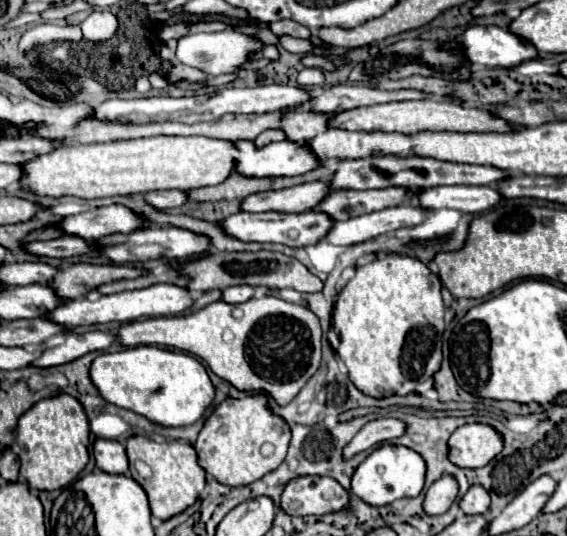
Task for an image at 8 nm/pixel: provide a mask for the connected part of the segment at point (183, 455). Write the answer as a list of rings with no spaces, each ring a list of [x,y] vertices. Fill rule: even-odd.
[[[132,436],[126,442],[126,454],[130,458],[130,474],[132,474],[132,478],[148,494],[152,516],[156,516],[160,520],[168,520],[168,518],[184,512],[188,506],[192,506],[198,500],[198,494],[202,492],[202,488],[206,484],[206,474],[196,462],[194,446],[182,444],[182,442],[172,442],[172,444],[160,442],[158,444],[154,440],[146,440],[142,436]],[[136,460],[142,460],[142,462],[146,462],[152,468],[152,476],[150,478],[142,478],[136,472],[136,468],[134,468]]]

